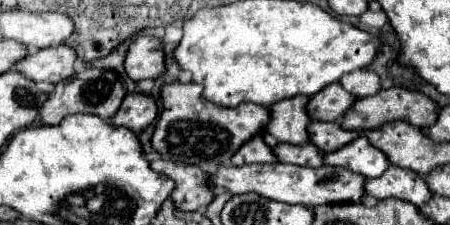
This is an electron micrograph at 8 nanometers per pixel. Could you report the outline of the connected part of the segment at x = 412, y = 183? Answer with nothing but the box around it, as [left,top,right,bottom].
[365,165,433,207]

